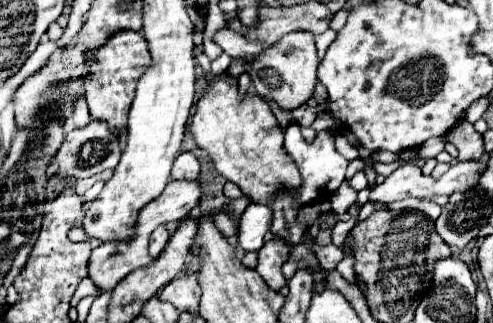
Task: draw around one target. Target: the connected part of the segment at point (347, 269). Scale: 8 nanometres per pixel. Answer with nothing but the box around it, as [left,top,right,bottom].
[336,252,355,284]

